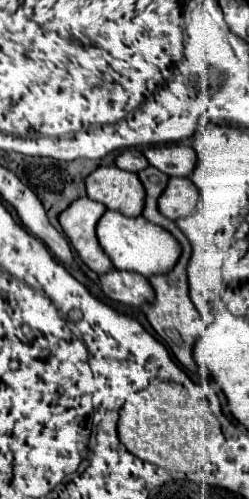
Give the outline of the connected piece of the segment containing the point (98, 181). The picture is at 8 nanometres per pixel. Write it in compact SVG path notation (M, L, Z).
M116 165L92 171L86 177L86 193L92 201L126 217L138 217L144 209L144 187L138 175Z

